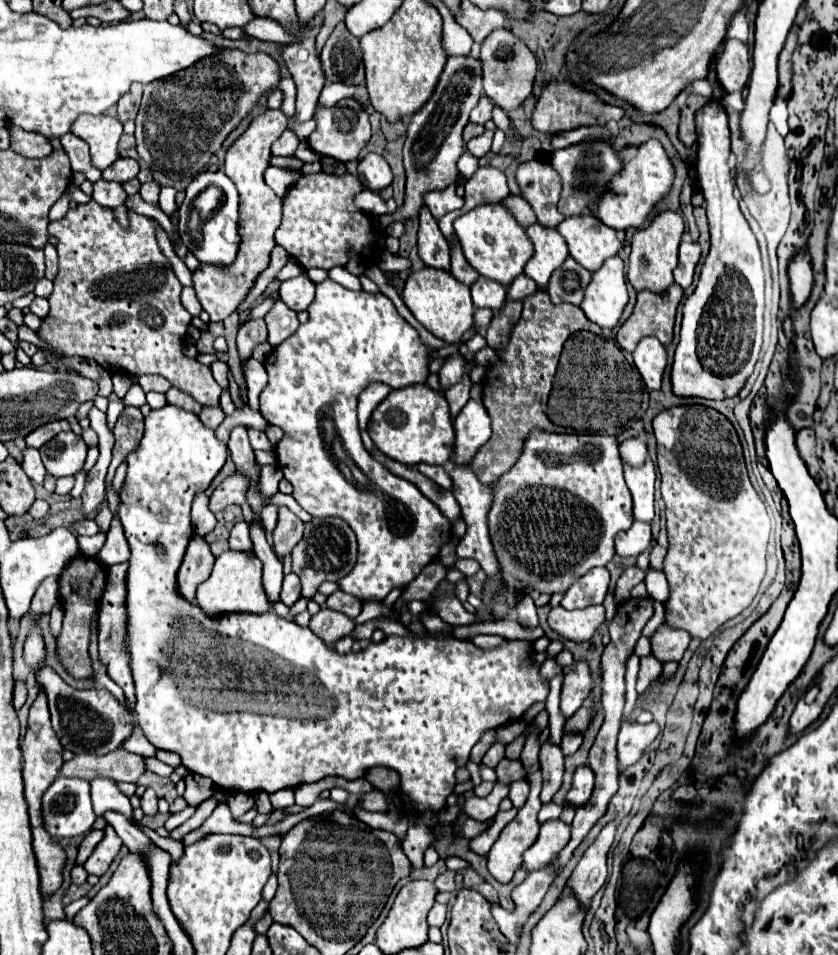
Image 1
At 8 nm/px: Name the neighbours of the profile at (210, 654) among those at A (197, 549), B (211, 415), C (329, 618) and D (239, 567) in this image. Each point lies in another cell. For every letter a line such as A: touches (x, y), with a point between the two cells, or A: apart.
A: touches (177, 573)
B: touches (203, 424)
C: touches (320, 638)
D: touches (229, 612)

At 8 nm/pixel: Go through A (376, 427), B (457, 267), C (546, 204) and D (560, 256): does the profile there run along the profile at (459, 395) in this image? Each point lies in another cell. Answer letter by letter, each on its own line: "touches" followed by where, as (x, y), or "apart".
A: touches (448, 406)
B: apart
C: apart
D: apart

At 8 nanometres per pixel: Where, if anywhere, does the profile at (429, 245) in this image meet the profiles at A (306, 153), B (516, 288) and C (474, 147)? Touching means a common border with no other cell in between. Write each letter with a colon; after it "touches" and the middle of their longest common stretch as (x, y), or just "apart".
A: apart
B: apart
C: apart

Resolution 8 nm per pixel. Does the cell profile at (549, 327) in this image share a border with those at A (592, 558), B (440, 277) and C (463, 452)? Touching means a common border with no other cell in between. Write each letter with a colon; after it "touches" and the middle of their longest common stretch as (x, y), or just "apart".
A: touches (520, 452)
B: apart
C: touches (490, 430)

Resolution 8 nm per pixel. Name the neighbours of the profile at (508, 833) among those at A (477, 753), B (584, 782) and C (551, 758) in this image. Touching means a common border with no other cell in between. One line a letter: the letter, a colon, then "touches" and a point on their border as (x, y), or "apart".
A: apart
B: apart
C: touches (541, 787)

